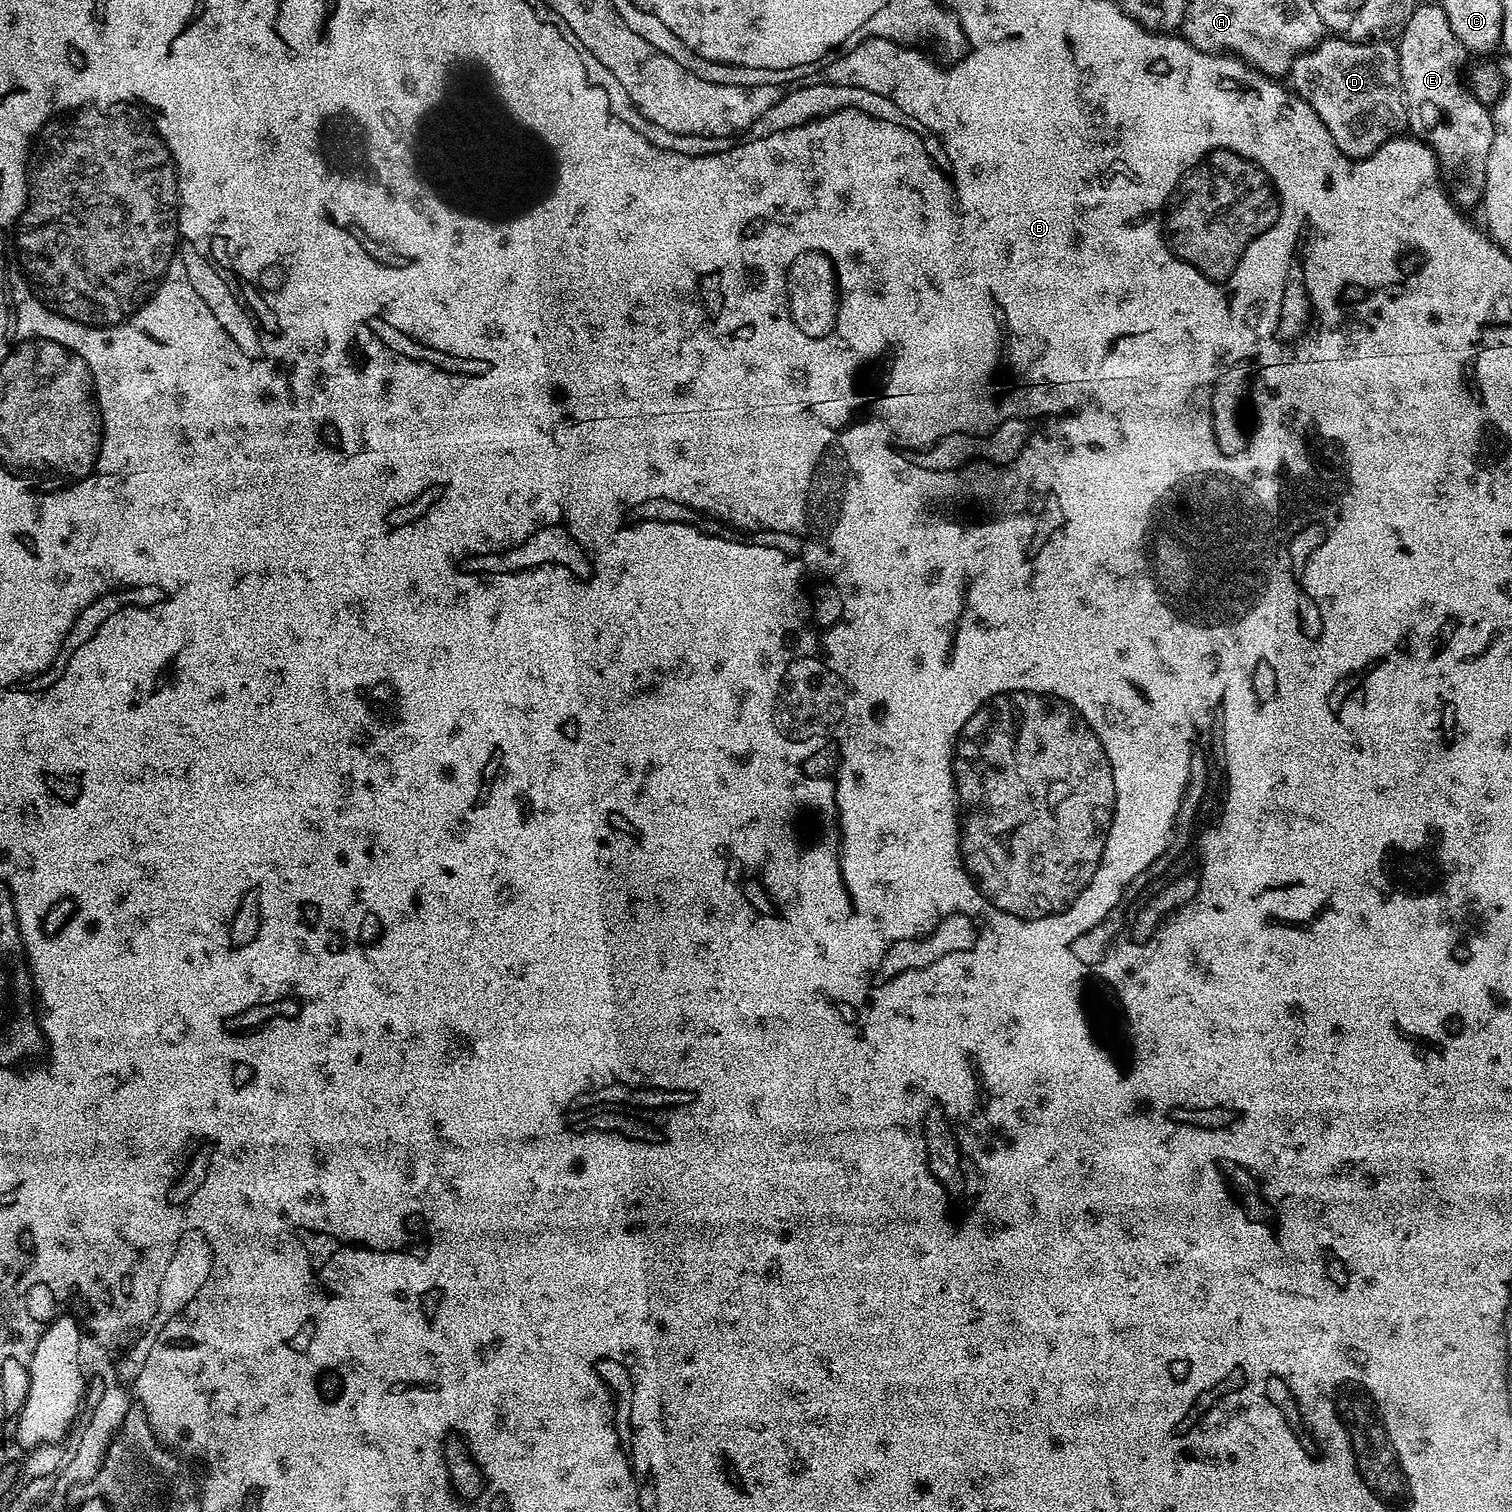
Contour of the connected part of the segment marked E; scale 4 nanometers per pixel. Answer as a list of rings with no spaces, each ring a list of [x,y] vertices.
[[[1436,2],[1421,3],[1417,6],[1412,11],[1412,17],[1404,23],[1399,36],[1404,104],[1408,108],[1407,127],[1411,135],[1423,140],[1436,156],[1436,161],[1440,164],[1440,179],[1443,180],[1448,195],[1452,197],[1453,204],[1461,210],[1469,210],[1468,208],[1475,204],[1477,207],[1484,199],[1486,158],[1490,158],[1490,142],[1494,138],[1494,128],[1489,105],[1474,96],[1462,75],[1466,68],[1466,53],[1462,42],[1458,42],[1454,30],[1450,30],[1450,18],[1446,18],[1446,14]]]

